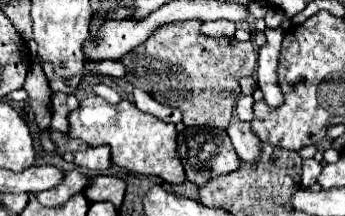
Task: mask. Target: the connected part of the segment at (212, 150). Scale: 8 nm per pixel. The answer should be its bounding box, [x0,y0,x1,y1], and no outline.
[178,126,240,188]

